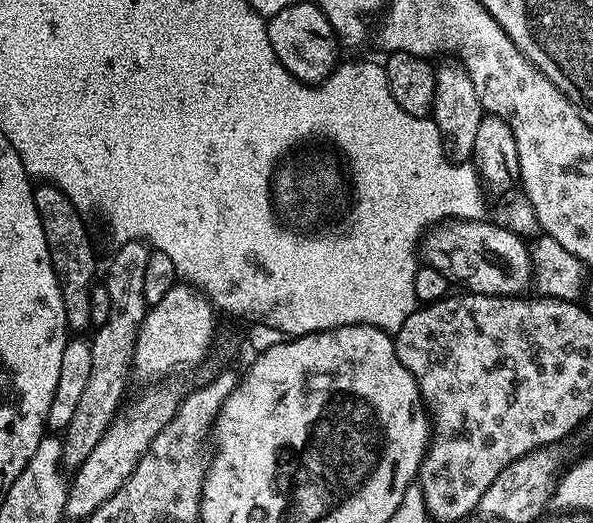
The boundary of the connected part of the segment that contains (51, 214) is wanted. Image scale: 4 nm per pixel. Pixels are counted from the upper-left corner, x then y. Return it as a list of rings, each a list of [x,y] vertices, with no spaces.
[[[47,183],[37,184],[33,188],[32,194],[34,195],[34,207],[38,207],[42,231],[46,235],[46,243],[50,251],[50,263],[60,279],[60,290],[64,296],[68,328],[72,331],[89,328],[92,325],[90,319],[90,286],[94,281],[92,276],[96,273],[96,253],[92,250],[92,237],[88,234],[87,227],[84,226],[85,214],[80,213],[78,207],[74,207],[74,203],[70,203],[70,199],[66,199],[66,195],[62,191],[58,191],[58,187],[53,185]]]

